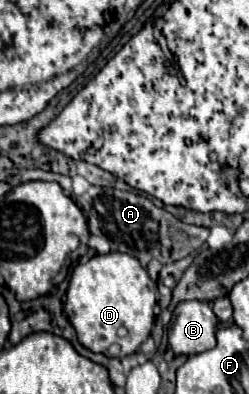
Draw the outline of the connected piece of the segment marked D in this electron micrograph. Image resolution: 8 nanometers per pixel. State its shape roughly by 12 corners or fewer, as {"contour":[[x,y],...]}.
{"contour":[[97,254],[69,282],[79,342],[110,358],[151,334],[157,284],[137,258]]}

